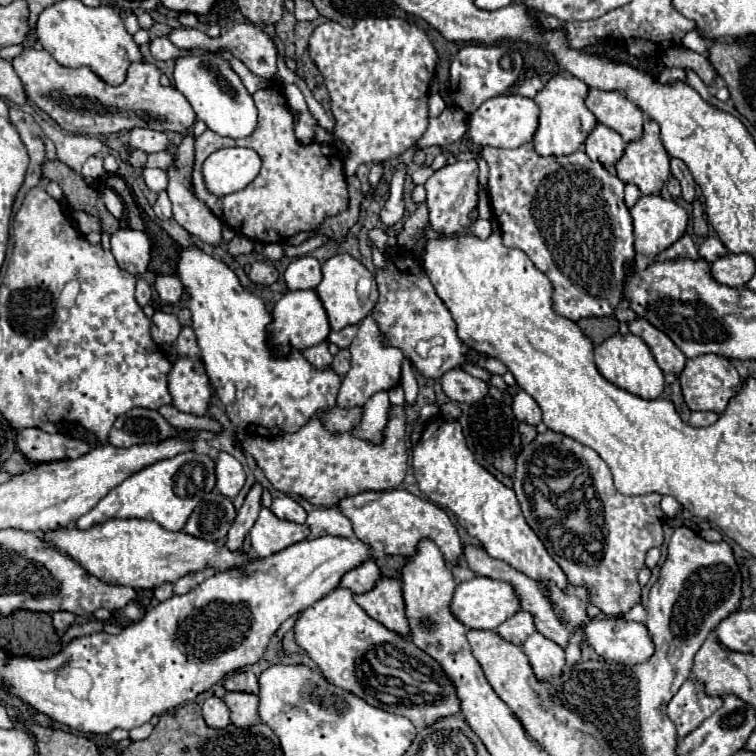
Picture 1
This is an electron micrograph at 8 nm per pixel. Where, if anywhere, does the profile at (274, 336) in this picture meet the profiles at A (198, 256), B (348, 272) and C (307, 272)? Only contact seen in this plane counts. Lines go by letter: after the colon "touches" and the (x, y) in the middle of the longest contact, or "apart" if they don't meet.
A: touches (269, 344)
B: touches (324, 308)
C: touches (301, 289)

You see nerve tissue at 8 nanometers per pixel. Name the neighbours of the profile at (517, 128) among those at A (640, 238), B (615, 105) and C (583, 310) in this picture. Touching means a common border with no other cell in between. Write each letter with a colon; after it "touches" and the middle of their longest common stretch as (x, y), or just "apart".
A: apart
B: apart
C: touches (505, 148)

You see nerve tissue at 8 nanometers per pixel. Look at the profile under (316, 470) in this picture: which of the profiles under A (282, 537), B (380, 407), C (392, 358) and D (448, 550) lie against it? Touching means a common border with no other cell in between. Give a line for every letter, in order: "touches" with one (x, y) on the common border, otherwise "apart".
A: apart
B: touches (368, 439)
C: touches (348, 408)
D: touches (364, 491)

